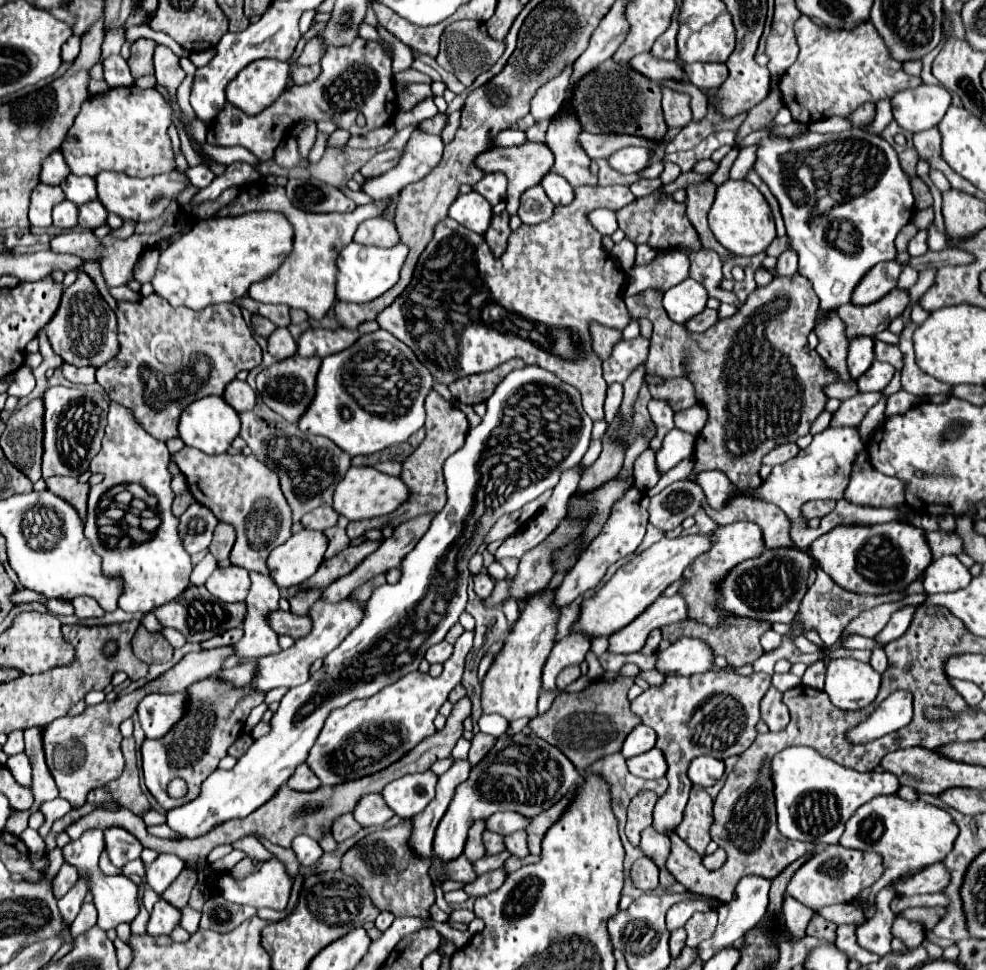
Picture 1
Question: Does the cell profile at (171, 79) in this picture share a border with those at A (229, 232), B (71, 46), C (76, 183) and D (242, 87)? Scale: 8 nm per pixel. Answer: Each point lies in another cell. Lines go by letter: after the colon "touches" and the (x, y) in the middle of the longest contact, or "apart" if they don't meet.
A: apart
B: apart
C: apart
D: apart

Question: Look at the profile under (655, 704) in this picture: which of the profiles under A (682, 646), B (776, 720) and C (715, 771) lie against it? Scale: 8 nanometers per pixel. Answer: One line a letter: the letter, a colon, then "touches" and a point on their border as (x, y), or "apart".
A: touches (689, 675)
B: touches (760, 700)
C: touches (692, 760)

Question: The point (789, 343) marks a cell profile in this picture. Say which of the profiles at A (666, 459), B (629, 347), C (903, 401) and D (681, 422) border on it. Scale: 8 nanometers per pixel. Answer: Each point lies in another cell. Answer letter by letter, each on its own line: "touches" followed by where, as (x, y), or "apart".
A: touches (693, 445)
B: touches (648, 351)
C: apart
D: touches (706, 418)

